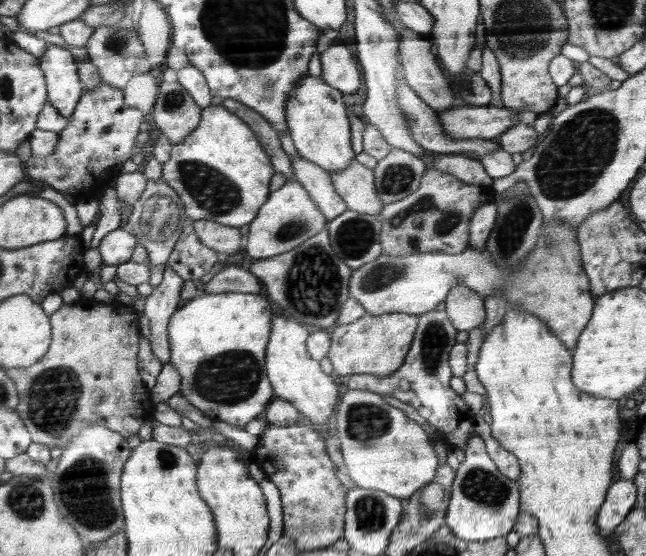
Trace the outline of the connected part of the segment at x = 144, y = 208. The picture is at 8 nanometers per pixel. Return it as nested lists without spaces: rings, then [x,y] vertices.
[[[148,179],[146,189],[130,206],[130,212],[127,215],[128,218],[125,219],[124,224],[136,235],[138,242],[146,249],[148,253],[146,262],[150,266],[167,264],[168,257],[182,229],[190,222],[186,216],[184,203],[176,191],[168,186],[163,179]]]

